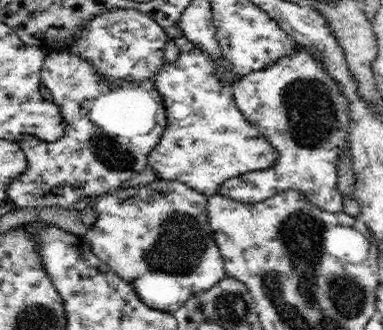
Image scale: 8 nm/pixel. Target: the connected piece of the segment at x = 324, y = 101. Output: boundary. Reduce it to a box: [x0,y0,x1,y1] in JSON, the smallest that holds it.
[218,48,349,213]

